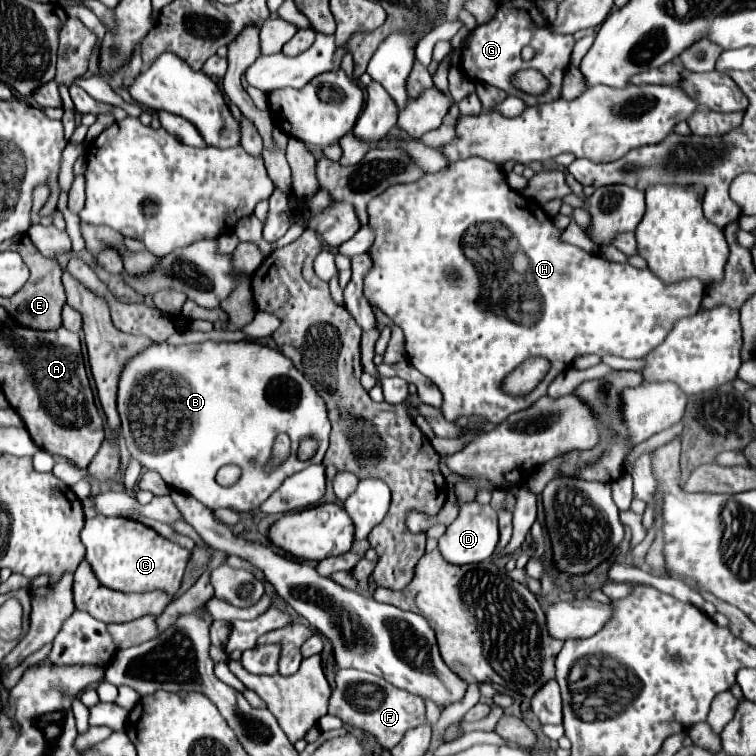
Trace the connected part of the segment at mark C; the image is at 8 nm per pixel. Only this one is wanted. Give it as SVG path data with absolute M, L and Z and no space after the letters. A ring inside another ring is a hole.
M89 518L81 530L81 542L87 548L85 560L89 562L97 580L103 586L119 592L163 590L167 594L177 594L191 562L189 550L163 538L153 528L129 518Z

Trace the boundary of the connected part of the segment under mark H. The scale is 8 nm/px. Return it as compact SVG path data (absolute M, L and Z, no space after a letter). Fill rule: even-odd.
M477 156L453 162L453 164L449 164L447 170L443 170L439 174L423 176L421 180L417 180L413 184L389 186L389 190L385 190L383 194L379 194L377 198L373 198L369 202L369 224L375 228L375 242L369 250L373 268L365 276L365 296L369 302L377 304L405 332L407 358L423 376L427 376L441 390L441 394L443 394L441 412L449 422L455 422L457 418L463 418L463 416L481 416L491 424L503 422L503 418L507 418L509 414L523 410L525 406L531 406L537 398L547 394L549 382L557 374L561 374L565 368L569 368L571 362L581 354L597 354L597 356L615 354L615 356L623 356L623 358L643 358L649 350L653 350L655 346L659 346L665 340L665 336L673 328L675 320L679 320L683 316L691 316L699 310L703 290L705 290L703 282L697 278L665 284L665 282L661 282L661 278L655 278L655 274L651 270L639 270L631 264L615 264L615 262L605 260L603 256L593 256L577 246L563 244L559 240L561 230L551 222L551 218L543 212L543 208L539 204L529 202L519 192L513 192L507 184L505 174L499 170L497 164L477 158ZM465 232L471 234L471 240L467 240L467 252L463 248ZM531 356L541 356L541 358L549 360L551 368L549 368L547 376L539 382L539 386L535 390L531 390L525 396L513 396L513 394L505 392L503 380L509 376L509 372L513 372L517 366L521 366Z

